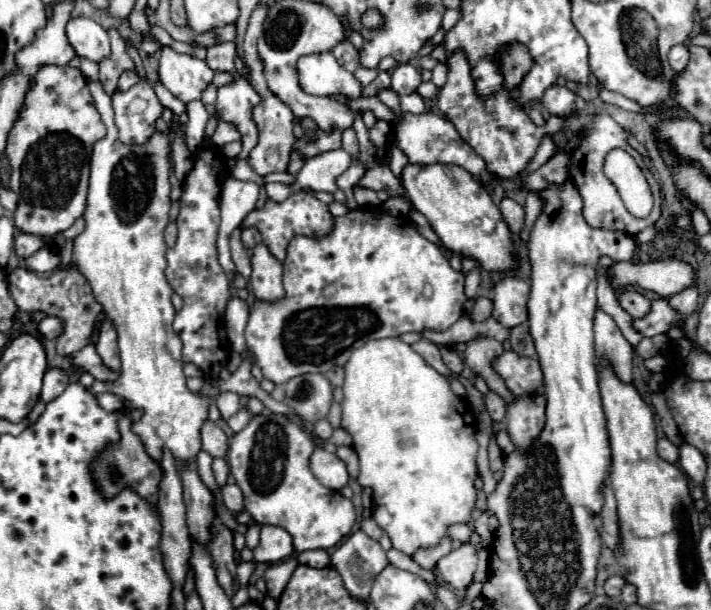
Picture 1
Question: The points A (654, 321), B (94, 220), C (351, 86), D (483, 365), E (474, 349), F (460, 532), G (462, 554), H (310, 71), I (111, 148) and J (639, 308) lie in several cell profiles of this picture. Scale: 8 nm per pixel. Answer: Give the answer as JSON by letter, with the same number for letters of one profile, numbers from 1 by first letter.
{"A":1,"B":2,"C":3,"D":4,"E":4,"F":5,"G":6,"H":3,"I":2,"J":7}

